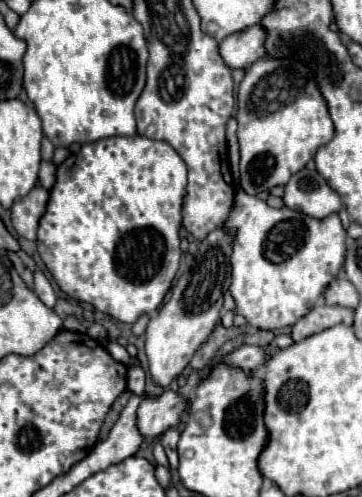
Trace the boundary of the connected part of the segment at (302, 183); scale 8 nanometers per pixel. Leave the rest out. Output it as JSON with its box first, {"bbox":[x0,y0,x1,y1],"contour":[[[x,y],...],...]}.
{"bbox":[282,168,342,218],"contour":[[[302,168],[284,186],[282,202],[286,208],[304,212],[314,218],[326,218],[342,208],[340,196],[326,184],[326,180],[316,172]]]}

